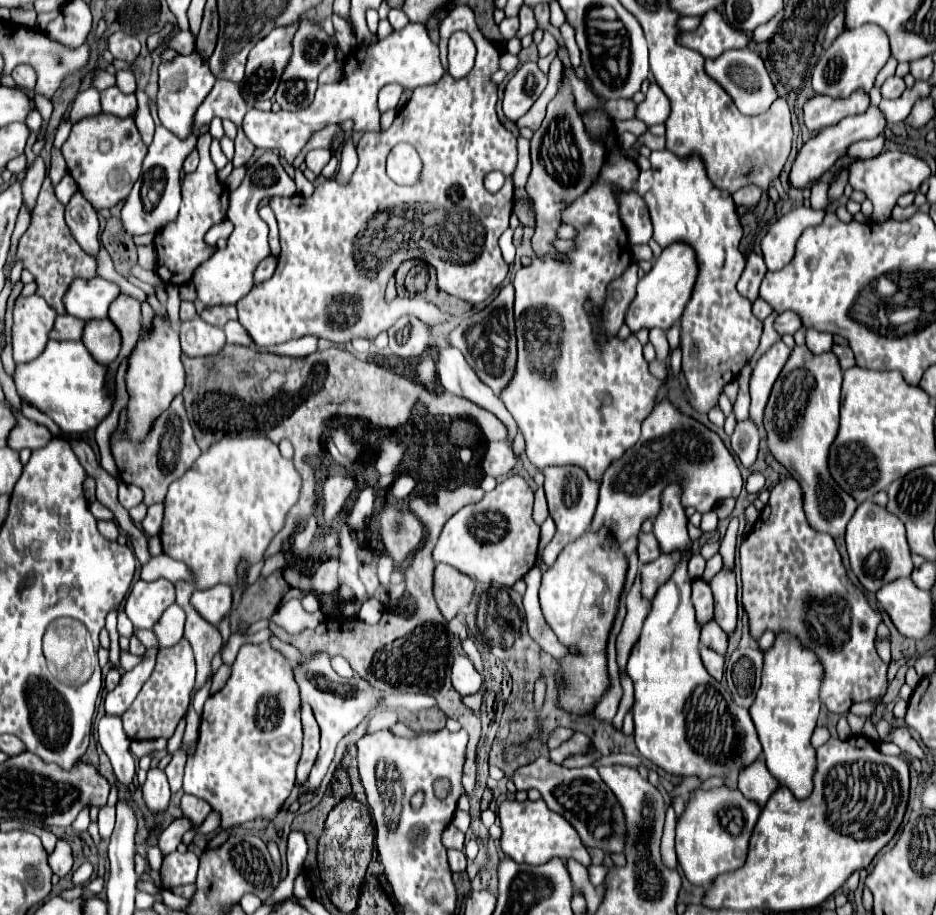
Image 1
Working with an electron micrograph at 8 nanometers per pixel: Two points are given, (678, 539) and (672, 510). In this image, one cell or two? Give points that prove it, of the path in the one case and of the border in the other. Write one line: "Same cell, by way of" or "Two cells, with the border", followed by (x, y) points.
Same cell, by way of (673, 526)

